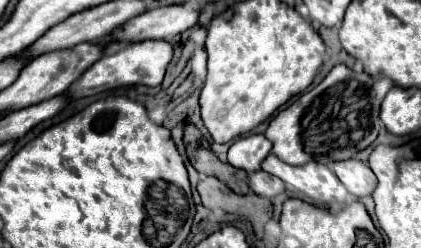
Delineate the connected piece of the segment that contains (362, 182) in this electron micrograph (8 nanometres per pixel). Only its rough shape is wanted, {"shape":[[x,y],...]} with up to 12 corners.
{"shape":[[354,158],[332,170],[356,198],[378,186],[374,172]]}

